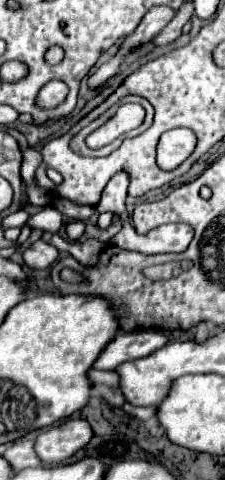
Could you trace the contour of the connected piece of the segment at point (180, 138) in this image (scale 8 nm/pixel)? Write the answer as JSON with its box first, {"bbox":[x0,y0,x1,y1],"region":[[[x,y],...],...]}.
{"bbox":[157,128,195,170],"region":[[[175,128],[165,132],[159,138],[157,146],[157,164],[163,170],[177,168],[187,156],[191,156],[195,148],[195,134],[187,128]]]}

